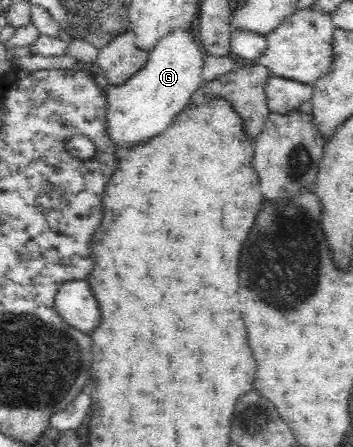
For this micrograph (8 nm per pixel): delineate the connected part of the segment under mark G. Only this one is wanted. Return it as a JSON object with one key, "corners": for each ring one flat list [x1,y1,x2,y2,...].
{"corners":[[176,28,176,31,162,36,156,48,149,52,145,67,132,75,124,85,109,85,106,134,114,142,119,157,134,144,140,144,140,139,160,135,164,127,168,127,168,123,172,123,190,105,192,95,203,83,202,53,198,43,192,39,192,35,180,31,182,29]]}

